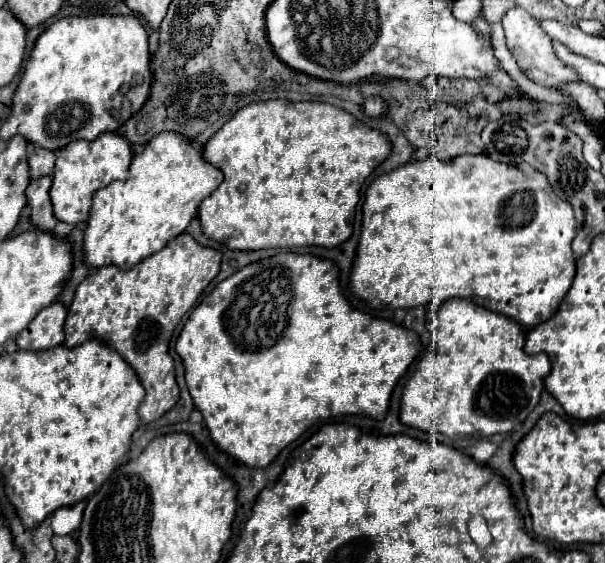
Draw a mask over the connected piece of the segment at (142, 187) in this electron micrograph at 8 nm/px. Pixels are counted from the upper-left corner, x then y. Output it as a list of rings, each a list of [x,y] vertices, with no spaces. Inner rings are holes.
[[[162,132],[154,136],[144,152],[134,156],[124,182],[118,180],[94,192],[88,226],[84,230],[84,264],[90,268],[130,268],[162,250],[168,240],[186,230],[196,216],[198,204],[210,196],[222,180],[222,172],[202,160],[202,152],[192,148],[180,134]]]

